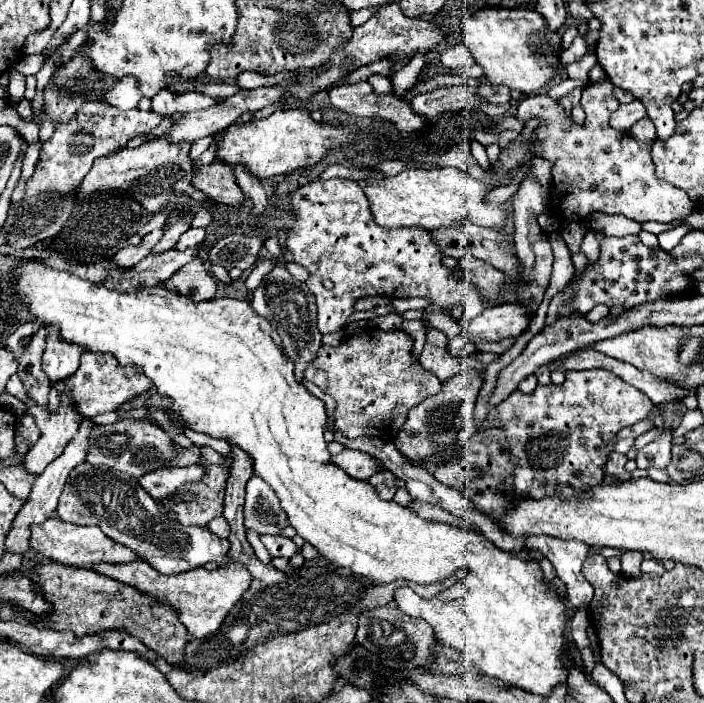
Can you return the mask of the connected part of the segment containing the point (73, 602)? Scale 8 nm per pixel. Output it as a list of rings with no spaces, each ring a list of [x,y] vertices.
[[[50,562],[50,564],[42,564],[38,568],[38,576],[40,580],[36,582],[36,586],[42,588],[42,592],[46,590],[46,600],[52,602],[54,610],[52,616],[42,616],[36,622],[42,622],[54,630],[72,630],[76,636],[84,636],[84,634],[98,634],[104,630],[114,630],[114,628],[122,628],[132,636],[138,636],[146,646],[150,646],[156,654],[160,654],[162,658],[166,658],[170,664],[182,660],[182,646],[186,646],[186,628],[180,626],[180,620],[176,618],[174,610],[160,604],[156,598],[148,598],[144,594],[140,594],[138,590],[120,584],[112,578],[106,578],[90,568],[74,568],[74,566],[64,566],[58,562]]]

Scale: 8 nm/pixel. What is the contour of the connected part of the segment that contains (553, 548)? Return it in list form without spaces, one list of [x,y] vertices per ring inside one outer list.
[[[530,536],[530,540],[526,538],[526,548],[536,548],[552,562],[552,566],[562,566],[554,570],[566,586],[566,598],[570,606],[578,608],[582,604],[590,604],[594,588],[582,574],[584,560],[592,550],[588,544],[576,540],[558,540],[550,536]]]

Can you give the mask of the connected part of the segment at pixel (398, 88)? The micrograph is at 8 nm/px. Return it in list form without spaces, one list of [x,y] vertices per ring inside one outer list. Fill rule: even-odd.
[[[416,54],[408,64],[403,66],[392,76],[394,96],[404,99],[404,95],[417,83],[420,70],[426,62],[425,54]]]

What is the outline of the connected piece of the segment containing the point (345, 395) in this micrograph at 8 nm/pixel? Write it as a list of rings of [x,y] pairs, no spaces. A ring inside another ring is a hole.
[[[362,328],[354,332],[346,342],[338,346],[322,346],[316,352],[316,358],[308,364],[304,370],[304,378],[314,382],[318,388],[322,388],[326,394],[330,394],[336,400],[336,426],[342,430],[344,436],[376,436],[380,440],[394,440],[398,432],[402,430],[408,410],[418,406],[424,398],[436,394],[442,384],[440,380],[424,370],[418,362],[418,358],[412,354],[412,338],[402,330],[380,330],[380,328]]]

